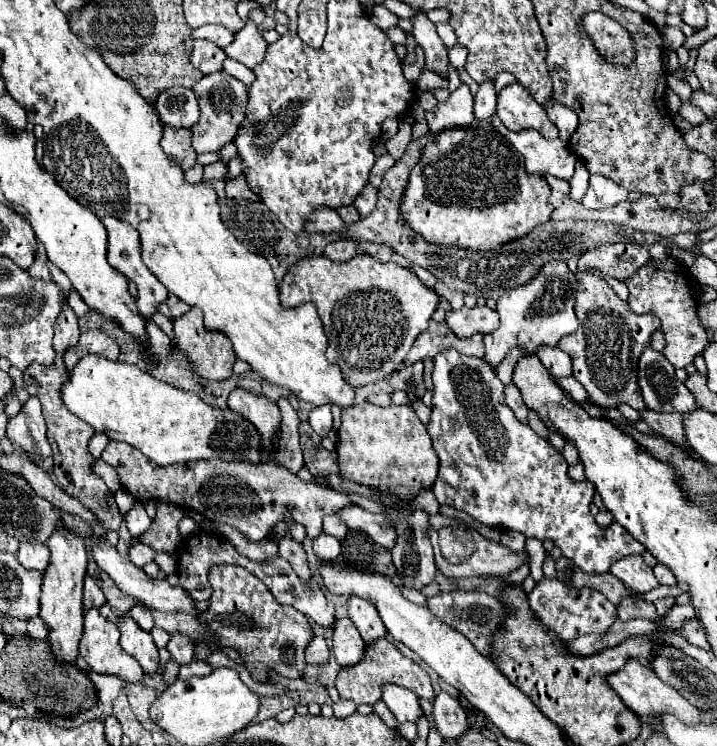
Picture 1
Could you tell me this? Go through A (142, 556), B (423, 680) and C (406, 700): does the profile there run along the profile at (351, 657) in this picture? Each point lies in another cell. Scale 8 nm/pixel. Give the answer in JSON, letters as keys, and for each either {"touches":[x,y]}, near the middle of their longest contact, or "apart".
{"A":"apart","B":{"touches":[358,661]},"C":"apart"}

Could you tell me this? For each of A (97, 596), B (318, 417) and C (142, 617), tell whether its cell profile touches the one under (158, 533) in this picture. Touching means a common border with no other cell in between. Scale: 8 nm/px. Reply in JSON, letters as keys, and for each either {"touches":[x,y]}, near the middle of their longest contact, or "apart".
{"A":"apart","B":"apart","C":"apart"}

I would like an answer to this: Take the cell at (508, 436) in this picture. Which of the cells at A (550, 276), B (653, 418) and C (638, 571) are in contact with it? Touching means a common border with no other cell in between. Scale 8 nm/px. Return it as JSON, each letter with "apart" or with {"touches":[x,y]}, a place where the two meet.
{"A":{"touches":[487,366]},"B":"apart","C":{"touches":[621,558]}}

